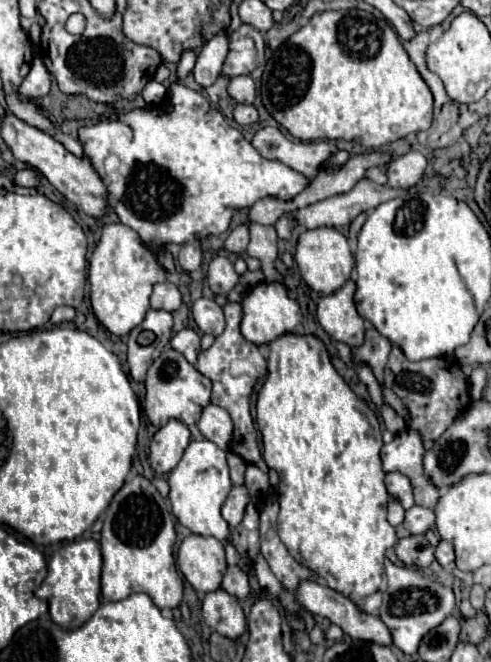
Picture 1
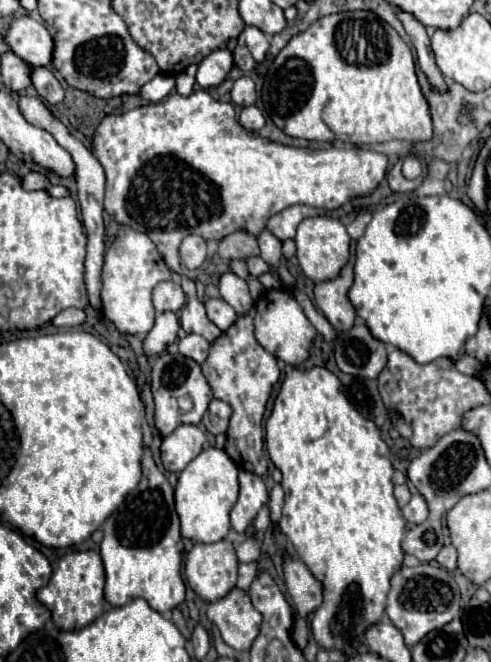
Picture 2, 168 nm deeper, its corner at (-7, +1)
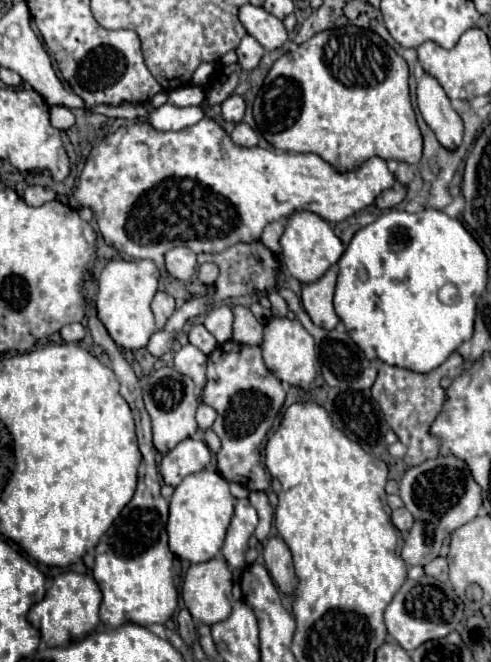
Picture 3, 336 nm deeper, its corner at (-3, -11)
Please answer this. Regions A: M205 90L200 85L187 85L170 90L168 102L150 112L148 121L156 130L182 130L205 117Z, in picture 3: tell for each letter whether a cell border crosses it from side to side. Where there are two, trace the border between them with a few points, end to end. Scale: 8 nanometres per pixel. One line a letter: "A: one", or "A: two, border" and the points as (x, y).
A: two, border (168, 101), (179, 106), (202, 106)

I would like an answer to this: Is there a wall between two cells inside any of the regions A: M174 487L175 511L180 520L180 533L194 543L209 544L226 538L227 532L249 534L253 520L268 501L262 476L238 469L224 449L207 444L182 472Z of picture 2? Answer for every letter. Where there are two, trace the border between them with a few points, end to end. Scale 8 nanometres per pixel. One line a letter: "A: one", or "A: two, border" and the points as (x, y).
A: two, border (239, 469), (237, 472), (239, 487), (237, 499), (229, 512), (231, 531)

